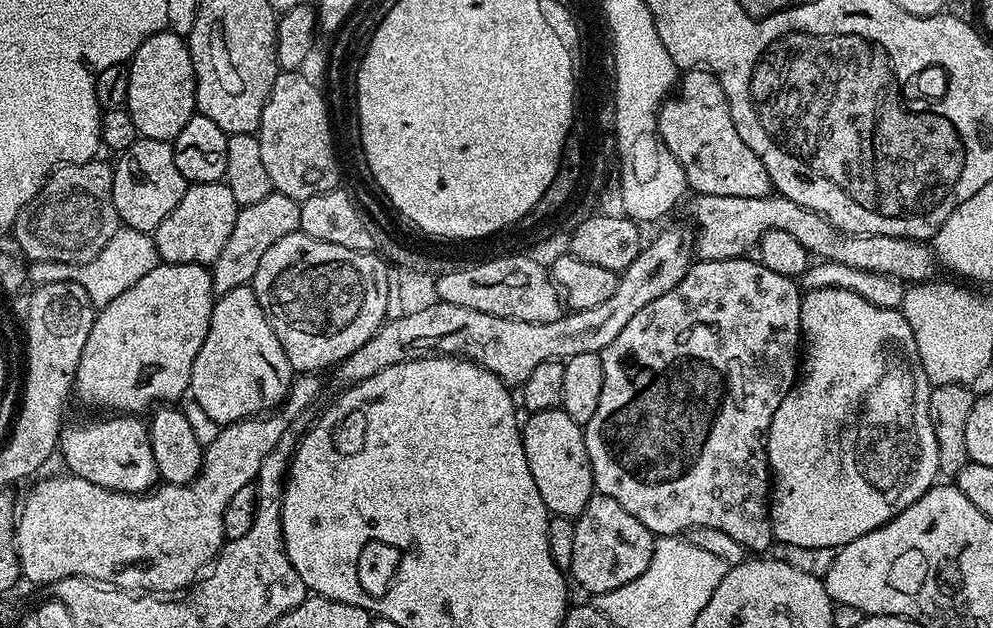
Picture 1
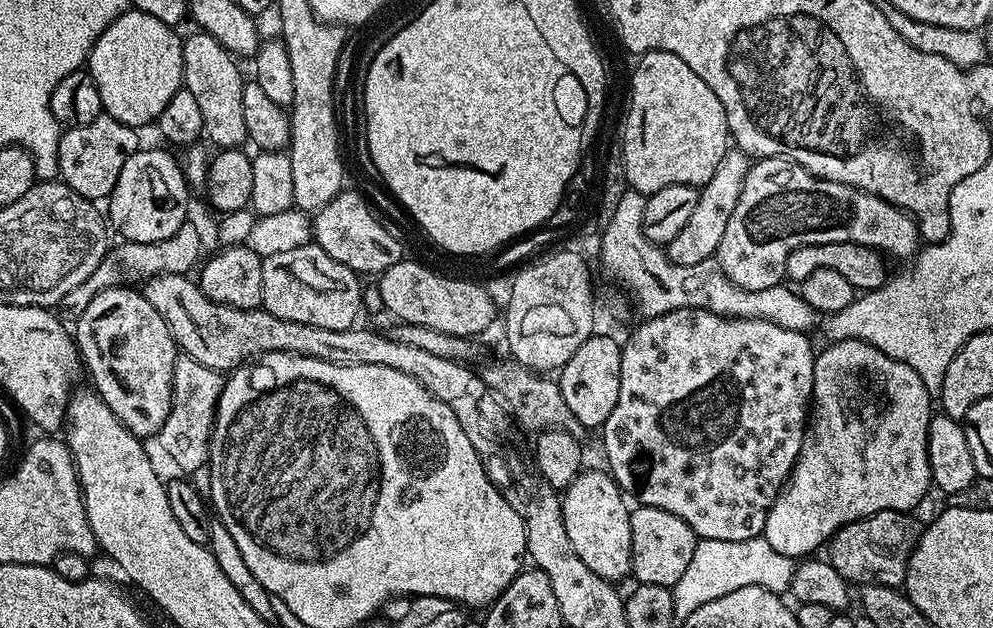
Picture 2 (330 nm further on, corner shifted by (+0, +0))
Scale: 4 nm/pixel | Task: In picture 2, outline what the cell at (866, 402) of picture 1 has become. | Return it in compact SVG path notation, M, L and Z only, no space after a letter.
M832 340L829 345L829 348L819 349L816 352L812 402L808 423L804 429L804 441L800 447L796 465L792 468L792 474L777 494L764 527L764 540L770 542L770 546L774 546L774 550L778 550L778 554L786 554L793 558L811 557L815 553L812 552L815 548L823 549L838 529L855 520L873 516L882 510L894 510L895 512L916 510L920 499L927 494L928 488L933 487L932 471L928 461L928 427L934 415L933 393L926 390L922 378L918 378L918 374L914 374L914 370L910 366L882 354L882 350L878 350L873 344L867 344L861 340Z

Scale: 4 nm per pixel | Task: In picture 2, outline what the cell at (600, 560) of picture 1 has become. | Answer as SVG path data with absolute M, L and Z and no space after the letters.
M640 504L630 511L630 546L632 547L631 575L636 584L653 584L671 588L682 578L690 558L694 558L697 537L682 518L670 514L670 510L658 510L654 506Z

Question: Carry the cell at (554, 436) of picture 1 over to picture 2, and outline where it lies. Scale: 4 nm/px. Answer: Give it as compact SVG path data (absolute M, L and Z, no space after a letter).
M581 470L570 482L570 486L563 489L560 509L566 526L566 534L570 538L570 546L574 546L574 554L598 574L598 578L606 578L613 582L620 582L632 570L632 547L630 546L630 504L627 504L625 493L619 484L612 479L607 471L588 472Z

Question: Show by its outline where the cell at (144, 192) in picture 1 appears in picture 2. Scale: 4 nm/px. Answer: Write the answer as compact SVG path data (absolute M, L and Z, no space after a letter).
M141 147L126 160L111 196L107 197L107 219L129 244L162 242L162 238L170 238L170 234L189 219L188 187L190 184L181 161L179 164L160 148Z

